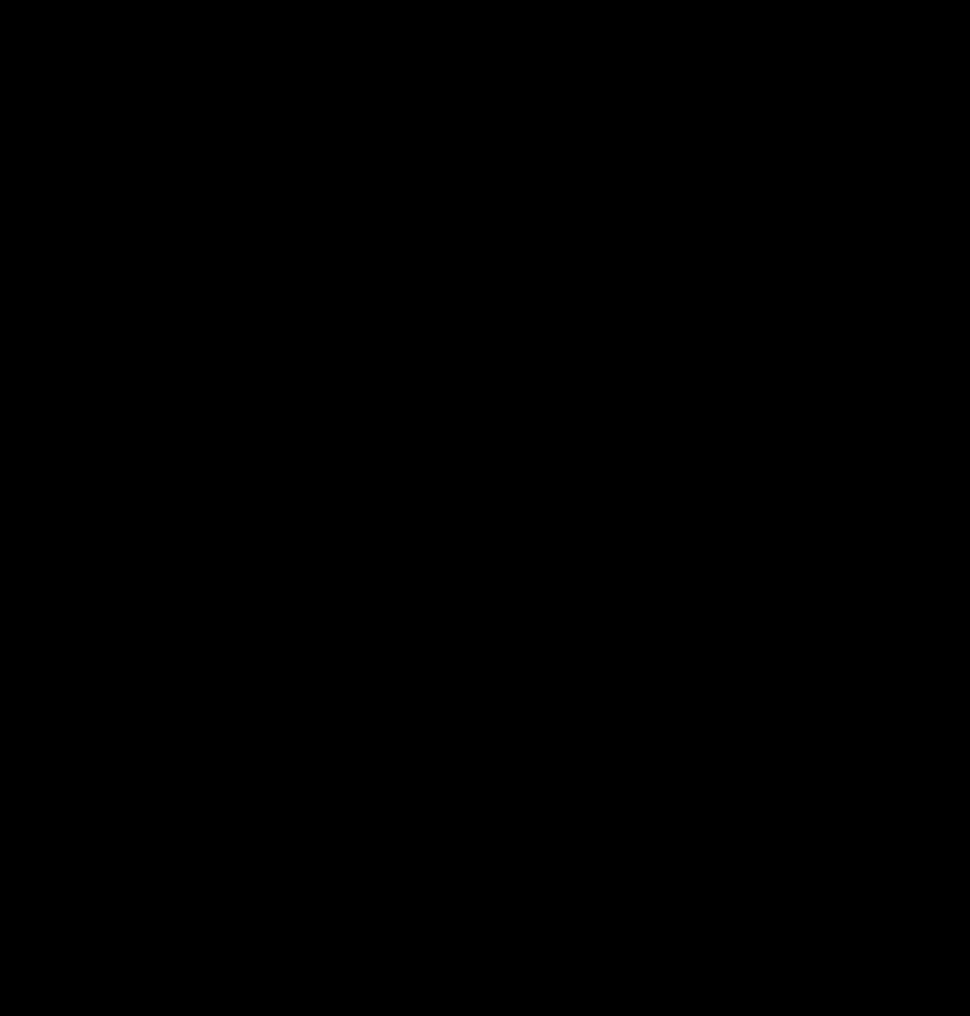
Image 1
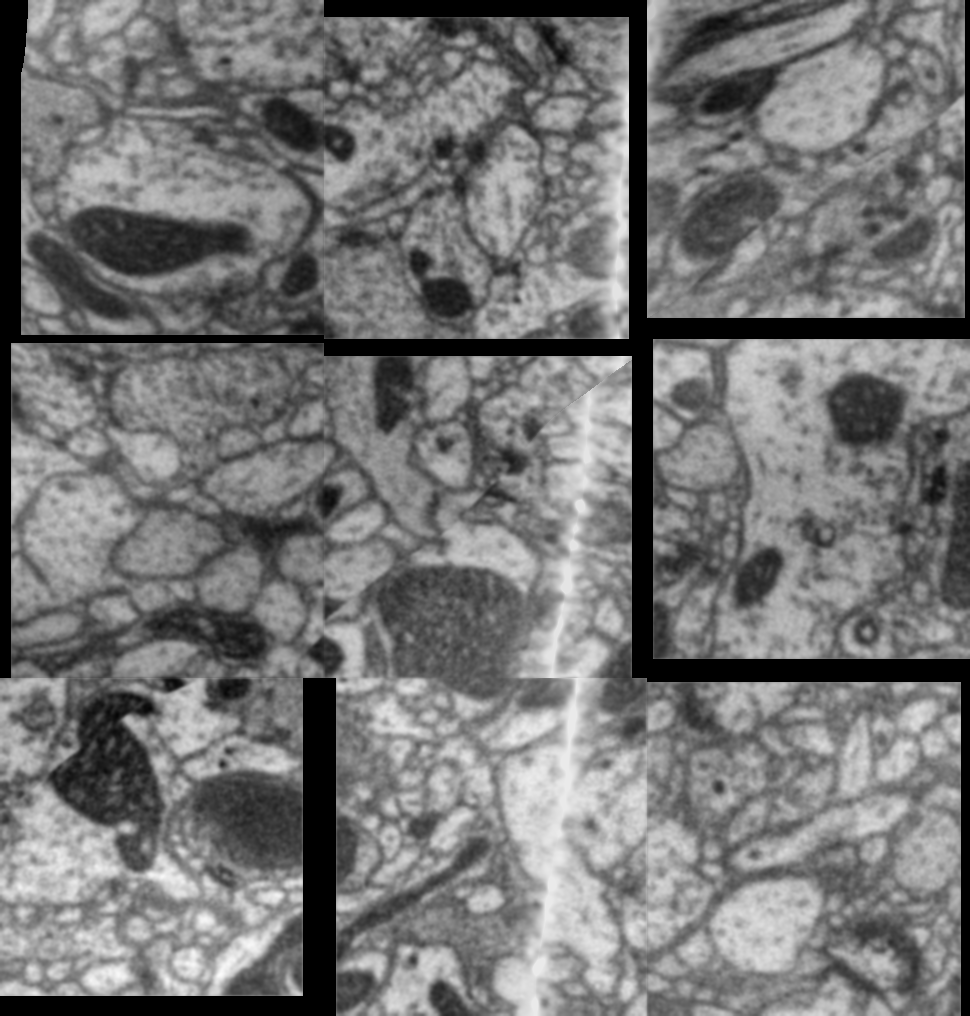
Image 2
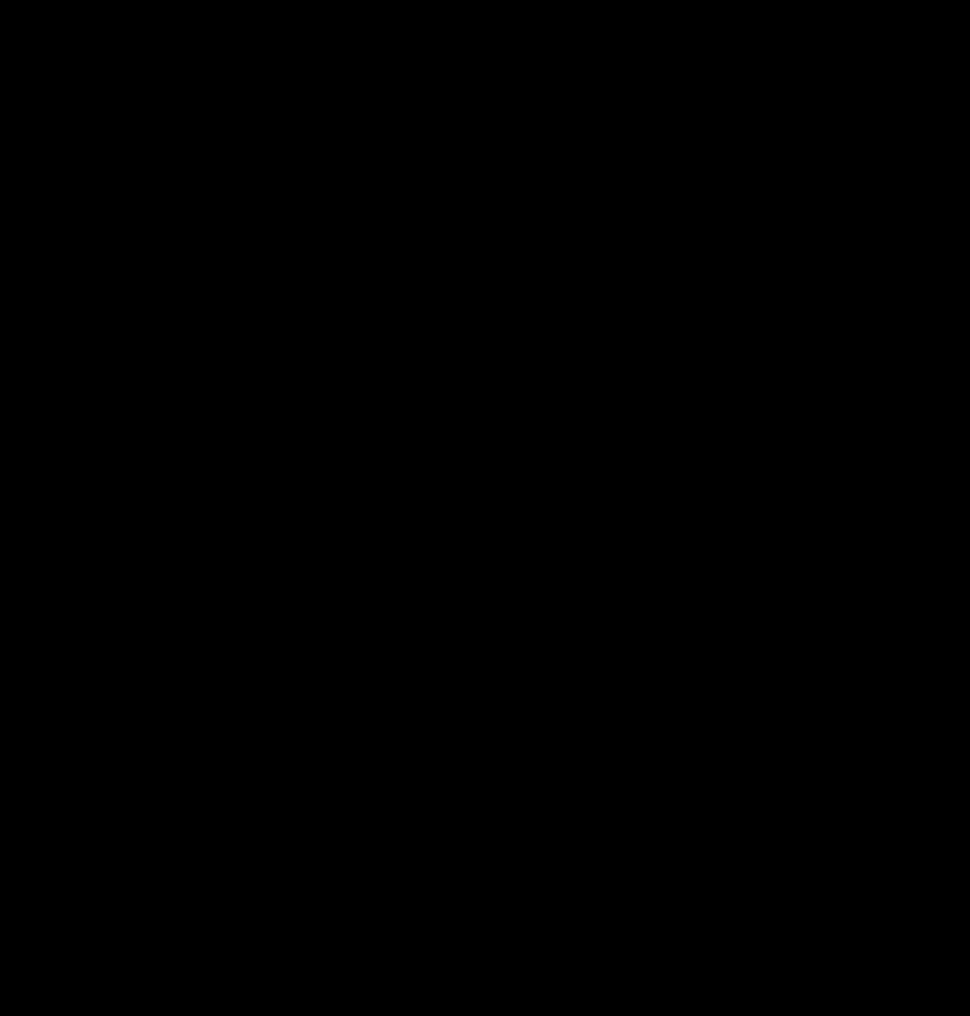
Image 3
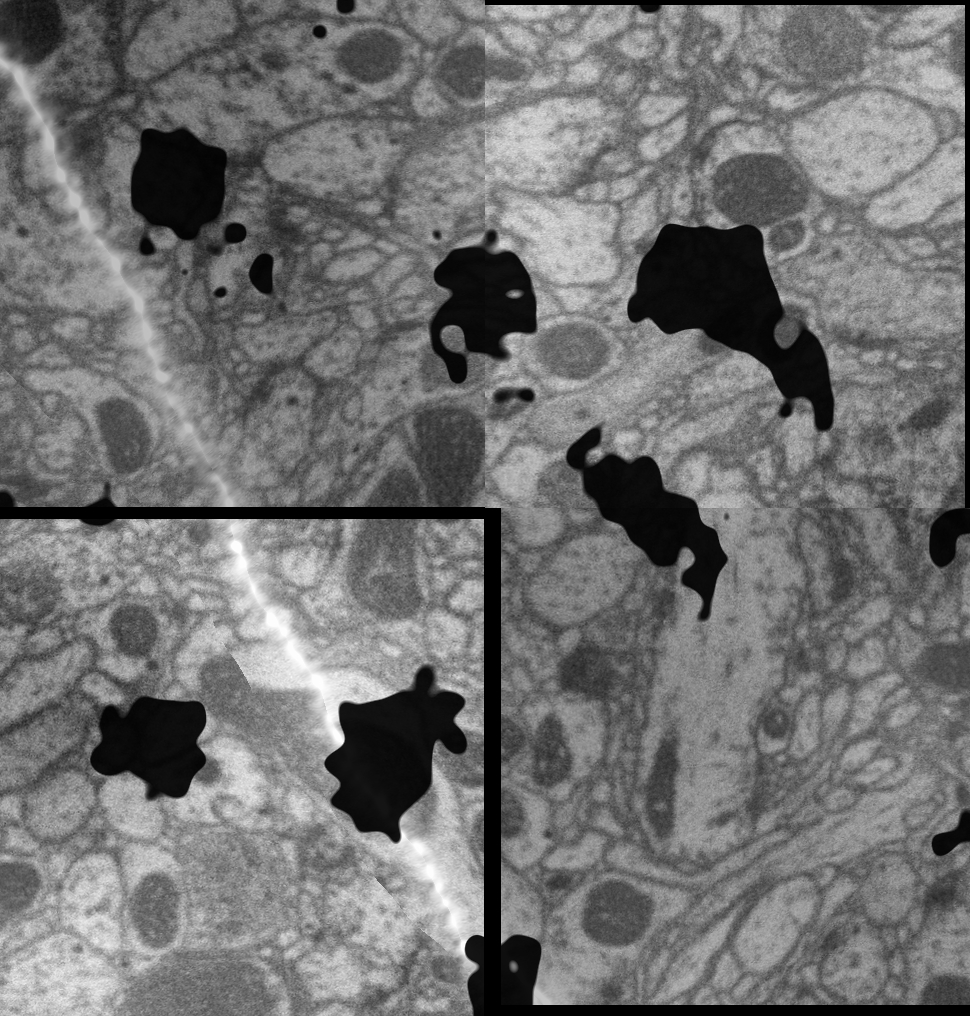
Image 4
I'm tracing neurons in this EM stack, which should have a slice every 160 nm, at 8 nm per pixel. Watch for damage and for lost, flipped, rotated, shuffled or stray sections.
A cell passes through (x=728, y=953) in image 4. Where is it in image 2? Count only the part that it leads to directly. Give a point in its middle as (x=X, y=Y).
(x=694, y=950)

